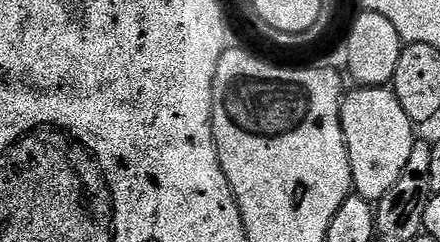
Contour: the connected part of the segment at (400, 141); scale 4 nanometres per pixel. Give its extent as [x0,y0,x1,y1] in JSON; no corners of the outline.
[341,86,415,202]

